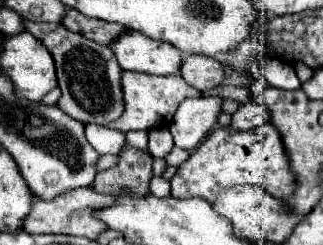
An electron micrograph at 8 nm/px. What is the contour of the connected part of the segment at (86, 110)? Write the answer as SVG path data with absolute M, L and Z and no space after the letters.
M24 20L24 28L34 34L52 54L56 62L58 86L62 96L58 108L86 124L108 124L122 114L122 88L120 88L120 66L108 46L96 44L82 34L66 30L62 24L30 22Z

